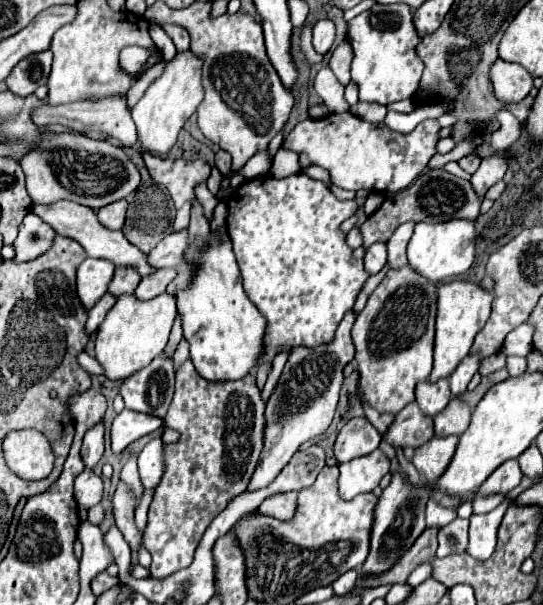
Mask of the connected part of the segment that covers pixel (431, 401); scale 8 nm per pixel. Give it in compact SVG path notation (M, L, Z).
M439 379L435 383L421 381L421 383L417 383L415 395L417 395L417 403L419 403L421 411L429 417L435 417L439 411L443 411L443 407L451 399L449 381L447 379Z

